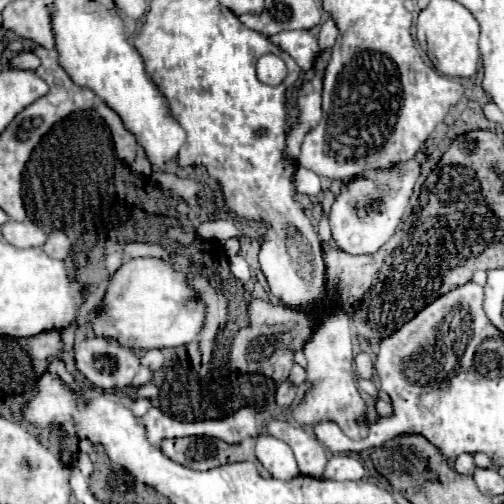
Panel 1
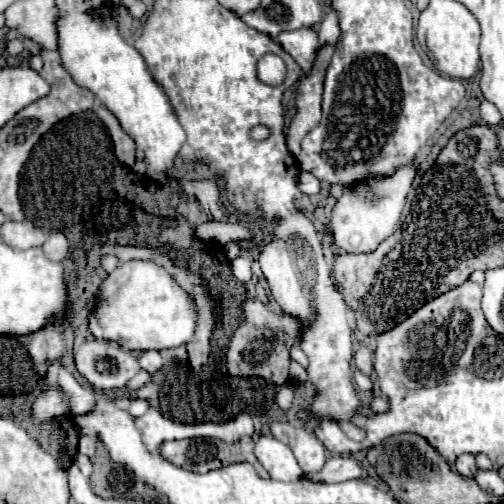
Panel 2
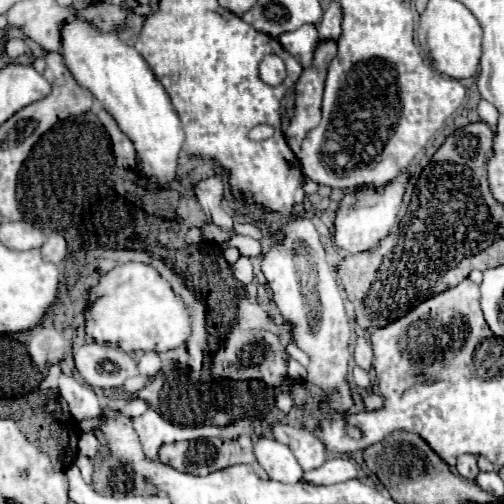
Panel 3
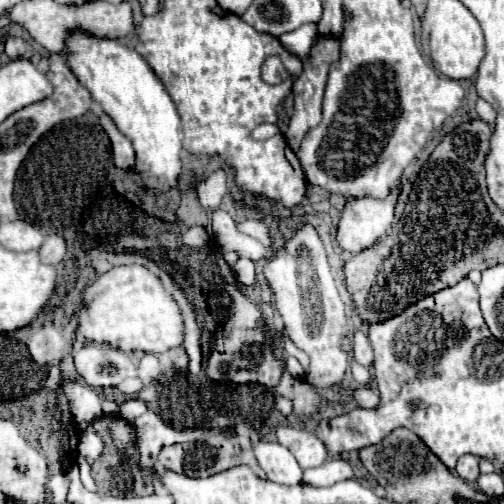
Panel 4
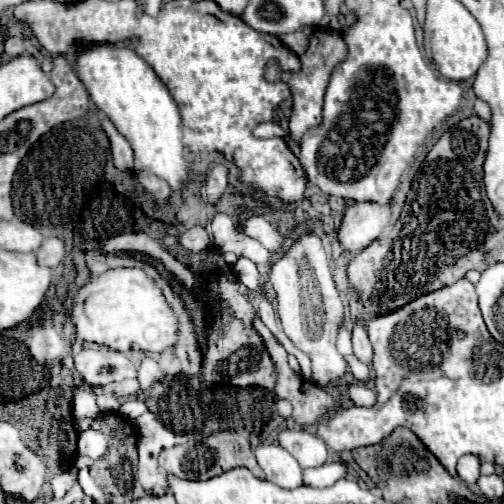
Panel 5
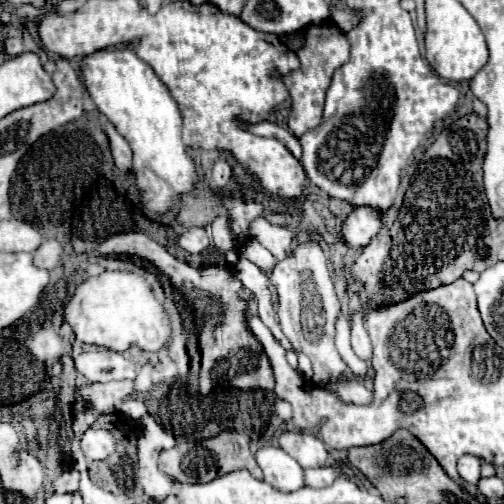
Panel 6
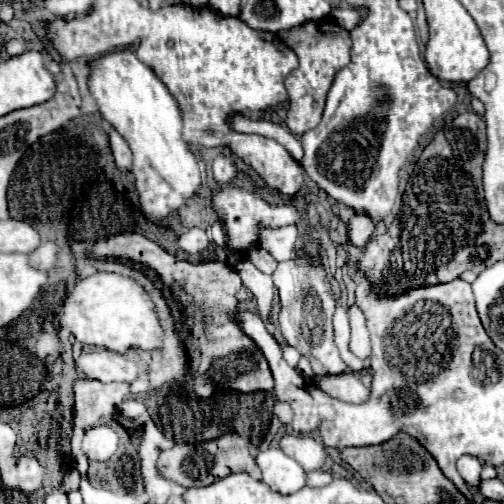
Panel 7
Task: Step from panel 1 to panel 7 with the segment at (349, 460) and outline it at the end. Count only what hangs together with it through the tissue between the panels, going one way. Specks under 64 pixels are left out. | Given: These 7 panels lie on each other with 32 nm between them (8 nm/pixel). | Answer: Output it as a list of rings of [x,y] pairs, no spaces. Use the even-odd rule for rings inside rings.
[[[316,470],[316,472],[308,472],[308,486],[324,486],[332,480],[330,472],[324,470]]]

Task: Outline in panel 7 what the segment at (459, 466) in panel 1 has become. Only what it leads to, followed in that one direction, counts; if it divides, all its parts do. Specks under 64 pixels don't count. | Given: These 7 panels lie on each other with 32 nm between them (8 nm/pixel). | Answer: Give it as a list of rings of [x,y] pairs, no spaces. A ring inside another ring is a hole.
[[[462,456],[458,460],[458,472],[468,486],[480,484],[480,470],[482,470],[482,462],[474,456]]]

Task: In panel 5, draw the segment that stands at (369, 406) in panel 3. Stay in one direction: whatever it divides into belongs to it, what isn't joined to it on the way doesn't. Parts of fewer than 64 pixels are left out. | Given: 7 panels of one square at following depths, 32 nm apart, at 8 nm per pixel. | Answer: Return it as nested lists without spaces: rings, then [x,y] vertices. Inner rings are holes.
[[[354,382],[350,386],[344,388],[342,392],[348,400],[352,400],[356,406],[372,406],[376,402],[376,392],[374,390],[368,390],[364,384],[360,382]]]

